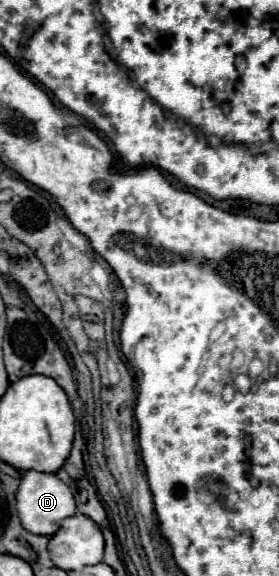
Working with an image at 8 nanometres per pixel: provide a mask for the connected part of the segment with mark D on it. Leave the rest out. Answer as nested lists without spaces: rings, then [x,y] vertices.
[[[36,470],[24,472],[20,488],[16,492],[16,508],[22,526],[32,534],[44,534],[44,536],[52,536],[60,528],[60,522],[64,518],[76,514],[72,490],[56,474],[44,474]]]

